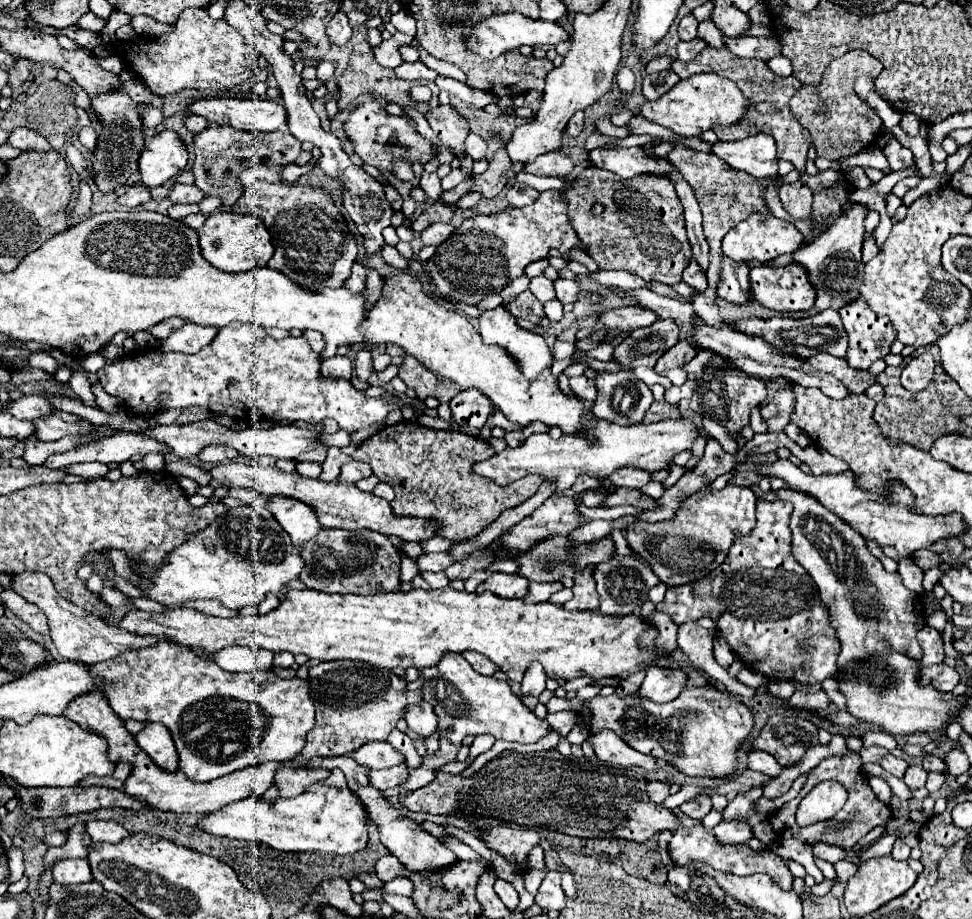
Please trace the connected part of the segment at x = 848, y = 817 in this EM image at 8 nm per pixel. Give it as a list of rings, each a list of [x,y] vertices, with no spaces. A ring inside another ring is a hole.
[[[850,752],[848,756],[842,756],[842,758],[834,756],[834,758],[822,760],[822,762],[810,772],[810,776],[808,776],[808,780],[806,780],[802,792],[800,792],[794,800],[786,802],[778,812],[774,812],[774,814],[770,816],[770,824],[772,824],[774,832],[776,832],[780,838],[788,836],[788,832],[790,832],[792,838],[798,838],[798,840],[802,840],[802,842],[806,842],[806,844],[828,842],[828,844],[836,844],[836,846],[842,846],[842,848],[848,850],[848,848],[852,848],[862,836],[866,836],[872,828],[876,828],[876,826],[880,826],[880,824],[886,824],[890,818],[892,818],[892,808],[888,806],[888,812],[886,812],[886,804],[882,804],[882,802],[876,798],[876,794],[872,792],[872,788],[868,786],[868,776],[862,772],[861,757],[858,756],[856,752]],[[832,778],[833,780],[841,779],[841,784],[848,792],[848,800],[846,800],[844,808],[842,808],[834,818],[830,818],[830,820],[818,822],[818,824],[814,824],[814,826],[810,826],[810,828],[800,828],[800,826],[796,824],[796,820],[794,820],[800,800],[802,800],[816,784],[825,780],[832,780]]]

